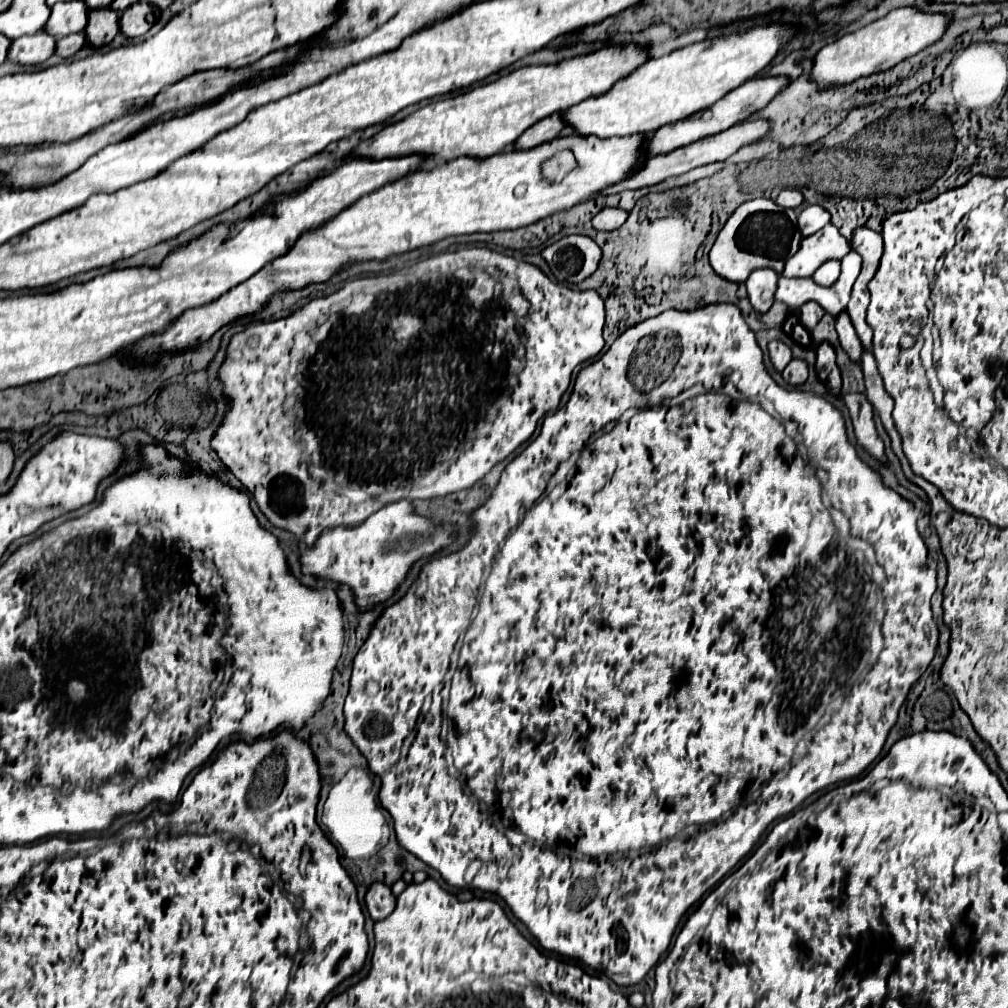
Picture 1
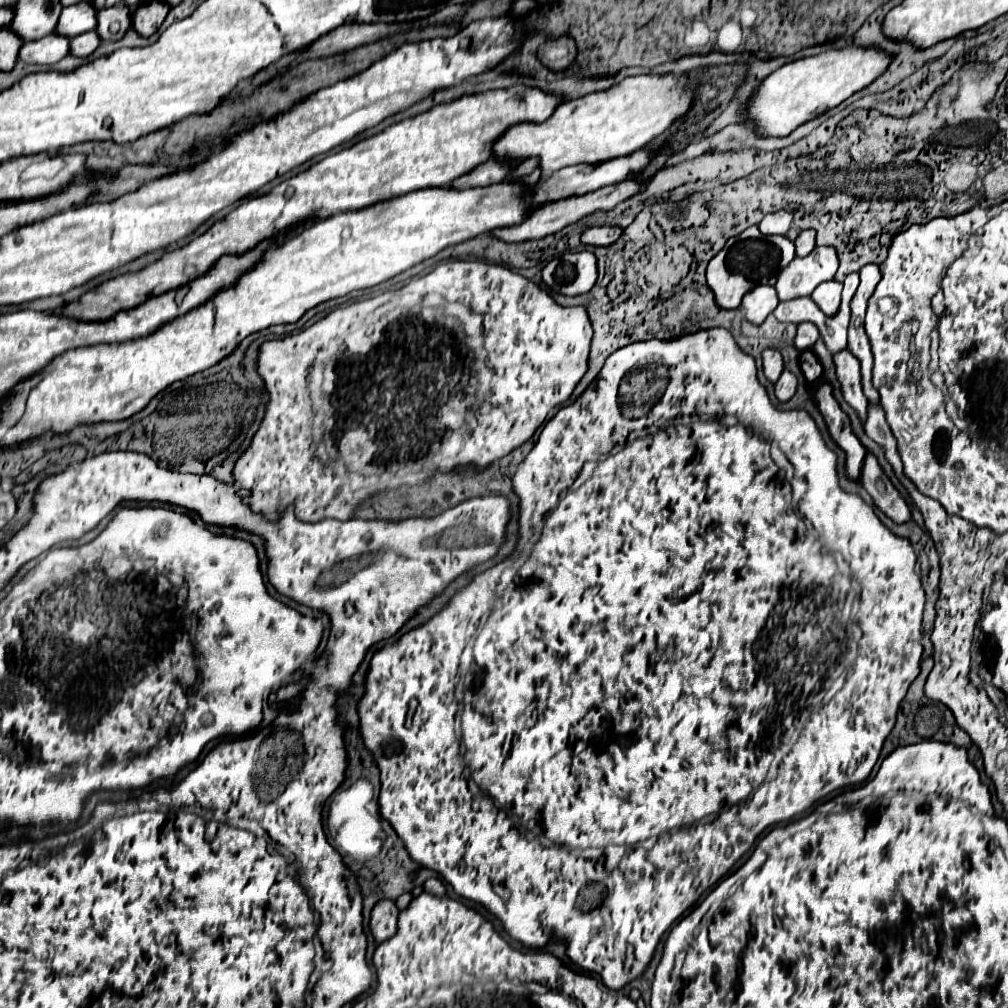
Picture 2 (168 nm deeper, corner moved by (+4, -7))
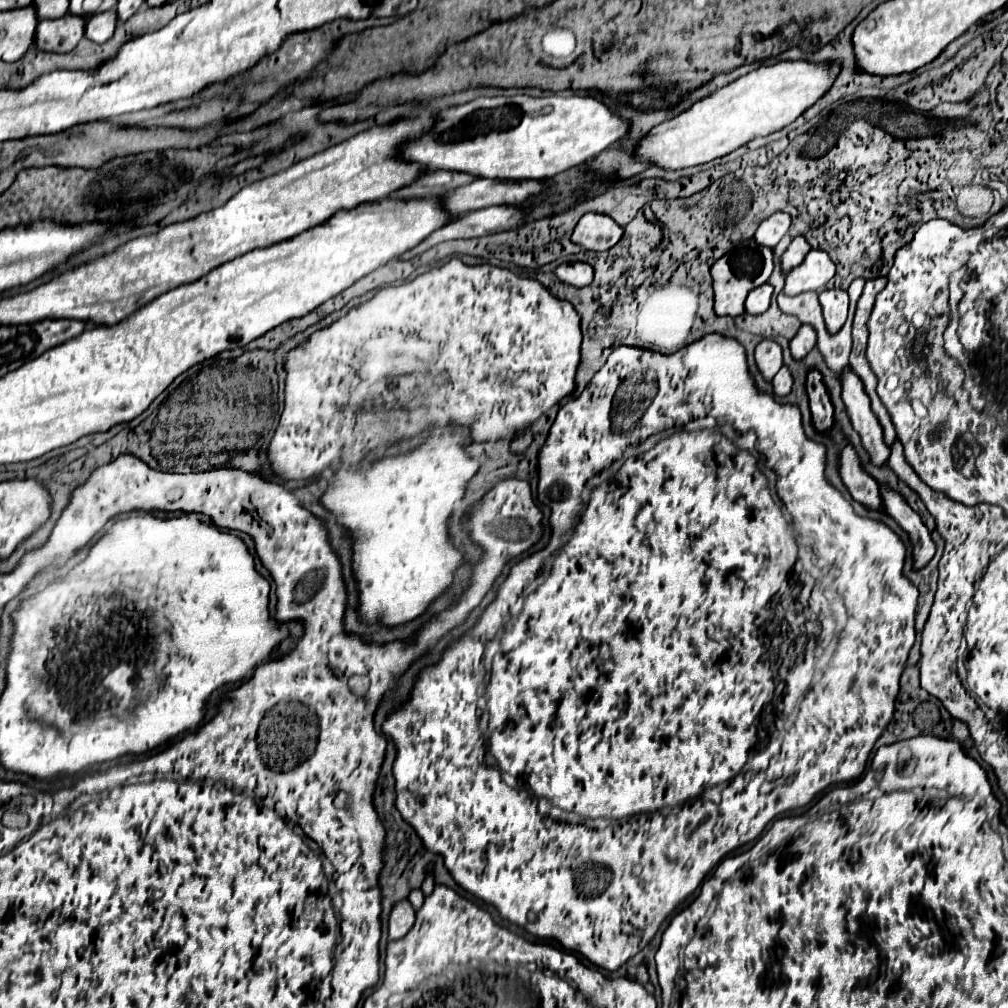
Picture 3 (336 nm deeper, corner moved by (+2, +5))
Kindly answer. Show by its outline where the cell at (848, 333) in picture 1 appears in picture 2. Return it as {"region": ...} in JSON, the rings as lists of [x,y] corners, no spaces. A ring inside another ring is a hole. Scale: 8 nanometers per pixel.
{"region":[[[845,348],[843,352],[837,352],[833,356],[833,360],[835,360],[835,366],[837,366],[837,378],[841,382],[845,400],[849,402],[851,408],[857,410],[861,420],[865,420],[867,418],[867,402],[869,400],[863,396],[859,362],[855,360],[855,356],[851,356],[849,348]]]}

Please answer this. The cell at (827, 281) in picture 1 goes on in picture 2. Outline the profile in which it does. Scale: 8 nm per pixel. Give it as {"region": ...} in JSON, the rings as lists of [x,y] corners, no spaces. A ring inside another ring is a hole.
{"region":[[[827,280],[827,282],[819,284],[819,288],[815,288],[811,298],[825,314],[833,316],[837,312],[837,308],[839,308],[839,302],[841,302],[841,288],[843,288],[841,282]]]}

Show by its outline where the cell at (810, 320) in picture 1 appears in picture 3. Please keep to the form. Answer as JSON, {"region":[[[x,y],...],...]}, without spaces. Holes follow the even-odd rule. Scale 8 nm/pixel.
{"region":[[[803,324],[799,328],[799,332],[795,334],[795,338],[791,340],[791,344],[789,344],[793,360],[803,360],[811,352],[811,348],[815,346],[815,340],[817,340],[817,334],[813,332],[813,328]]]}

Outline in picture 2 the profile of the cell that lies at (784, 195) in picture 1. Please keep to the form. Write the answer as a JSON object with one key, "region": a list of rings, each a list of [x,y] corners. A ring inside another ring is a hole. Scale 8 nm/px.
{"region":[[[769,212],[761,222],[759,222],[759,230],[763,234],[787,234],[789,226],[791,226],[793,214],[791,212]]]}

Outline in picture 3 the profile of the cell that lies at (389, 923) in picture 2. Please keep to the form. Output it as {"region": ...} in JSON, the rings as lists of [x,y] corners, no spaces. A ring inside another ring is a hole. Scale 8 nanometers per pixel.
{"region":[[[409,900],[399,902],[389,916],[389,940],[403,938],[415,924],[415,910]]]}

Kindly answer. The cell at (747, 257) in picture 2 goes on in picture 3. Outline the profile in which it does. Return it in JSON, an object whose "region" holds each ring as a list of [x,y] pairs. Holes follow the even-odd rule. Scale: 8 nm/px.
{"region":[[[753,240],[735,246],[723,258],[719,258],[711,268],[713,290],[715,290],[715,314],[731,316],[731,318],[745,314],[743,304],[745,304],[747,294],[753,288],[765,284],[769,280],[771,272],[773,272],[773,250],[771,248],[761,248]]]}

